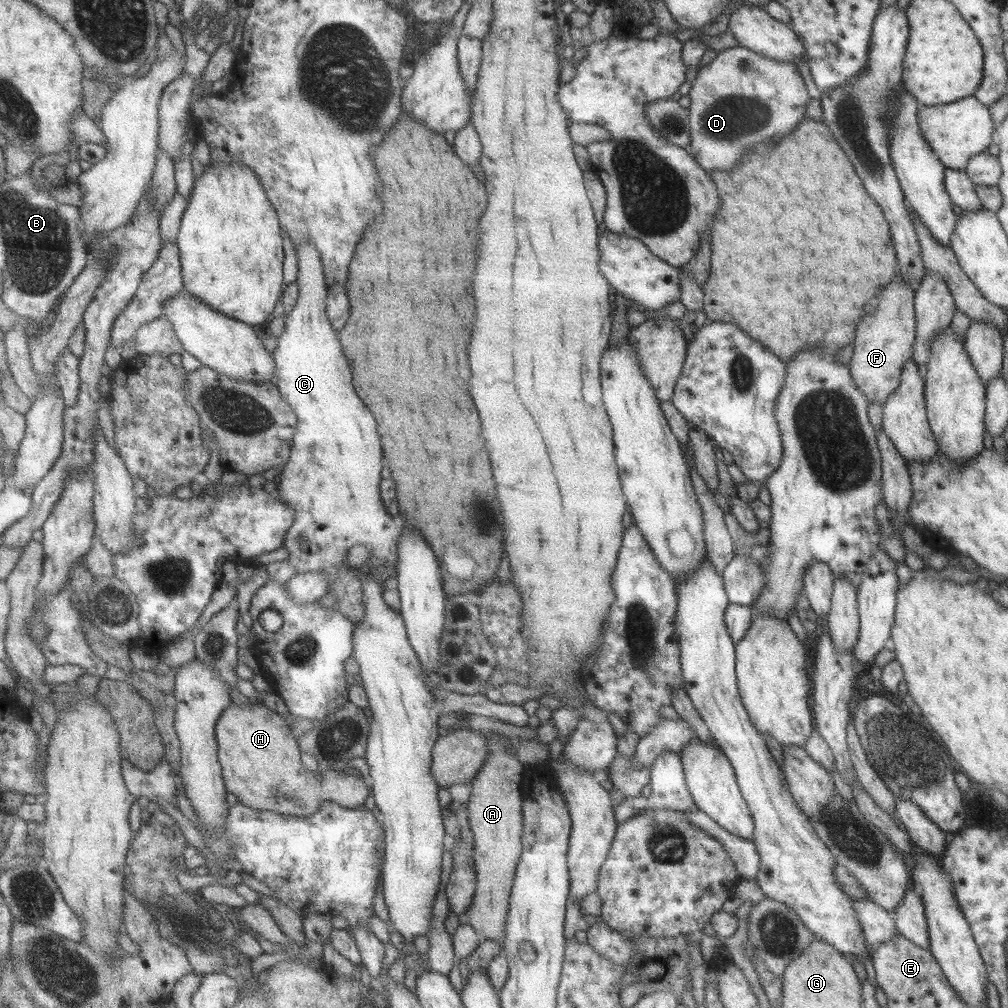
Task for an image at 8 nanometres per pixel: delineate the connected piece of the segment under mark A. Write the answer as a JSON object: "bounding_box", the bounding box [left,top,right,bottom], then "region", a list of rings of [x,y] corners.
{"bounding_box":[460,735,526,944],"region":[[[490,735],[491,758],[473,785],[469,802],[469,822],[476,840],[475,866],[479,876],[479,890],[469,912],[460,916],[475,931],[487,939],[505,944],[508,938],[508,918],[511,913],[512,896],[515,895],[519,865],[524,855],[524,796],[522,784],[526,766],[518,757],[504,756],[504,746],[496,744],[498,736]]]}

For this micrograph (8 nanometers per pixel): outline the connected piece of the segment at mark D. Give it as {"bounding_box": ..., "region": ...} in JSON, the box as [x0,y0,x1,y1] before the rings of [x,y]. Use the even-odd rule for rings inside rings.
{"bounding_box":[688,45,810,173],"region":[[[739,45],[718,52],[708,65],[701,67],[689,92],[692,103],[688,109],[689,148],[696,162],[709,173],[715,170],[732,170],[745,158],[747,150],[756,149],[759,142],[778,142],[806,117],[810,96],[806,84],[792,62],[776,62],[749,48]]]}

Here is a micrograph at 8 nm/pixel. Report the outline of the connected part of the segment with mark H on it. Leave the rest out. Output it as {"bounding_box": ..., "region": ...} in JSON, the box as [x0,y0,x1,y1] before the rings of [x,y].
{"bounding_box":[218,701,372,818],"region":[[[254,701],[252,707],[233,704],[220,719],[218,732],[219,755],[229,791],[237,796],[239,802],[251,808],[278,812],[286,817],[305,818],[322,811],[326,803],[336,802],[352,809],[365,807],[364,804],[372,796],[372,786],[366,784],[364,777],[358,777],[358,774],[350,775],[336,769],[323,773],[308,770],[302,762],[302,748],[293,728],[288,725],[284,715],[278,714],[273,708],[258,705]]]}

